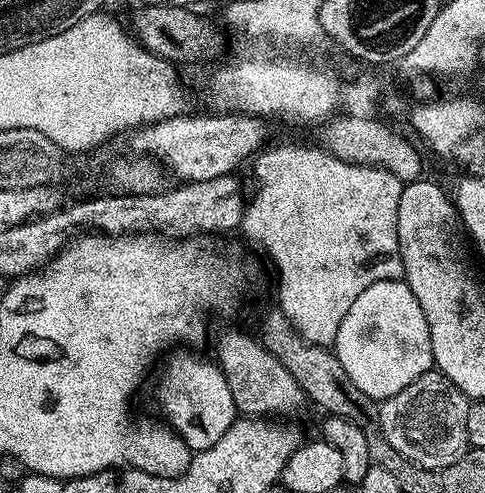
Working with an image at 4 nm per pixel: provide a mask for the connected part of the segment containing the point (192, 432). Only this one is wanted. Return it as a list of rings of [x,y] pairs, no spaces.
[[[177,355],[166,361],[157,379],[157,403],[165,414],[162,415],[164,422],[181,436],[194,453],[211,449],[211,445],[215,445],[215,441],[231,429],[233,420],[239,415],[220,366],[213,361],[208,363],[197,355]]]

